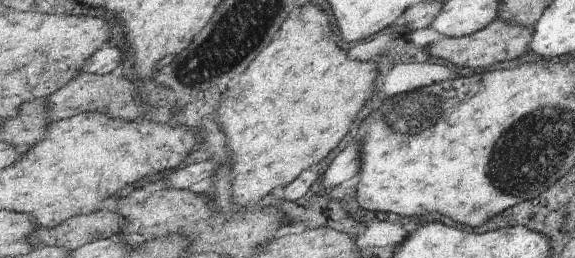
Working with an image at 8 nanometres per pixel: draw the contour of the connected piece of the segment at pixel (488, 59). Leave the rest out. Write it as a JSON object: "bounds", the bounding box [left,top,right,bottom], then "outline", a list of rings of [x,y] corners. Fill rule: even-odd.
{"bounds":[423,19,533,71],"outline":[[[496,19],[484,29],[462,38],[439,38],[430,42],[423,49],[430,57],[441,58],[456,67],[470,68],[475,71],[482,71],[484,68],[491,68],[498,62],[511,61],[528,52],[528,44],[532,40],[533,26],[518,26],[508,24],[506,20]]]}

